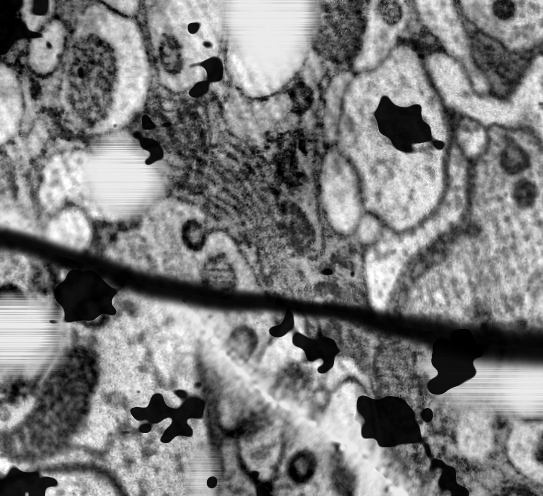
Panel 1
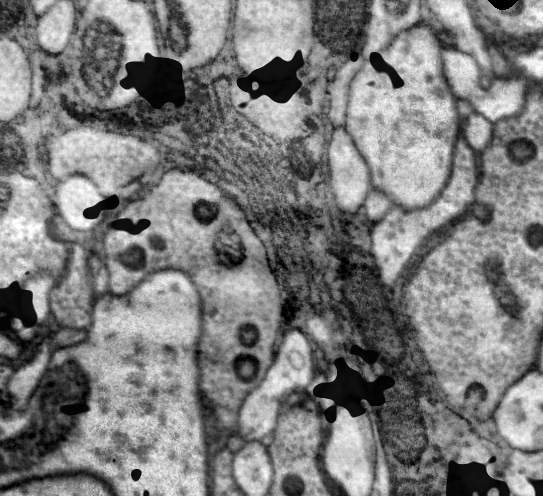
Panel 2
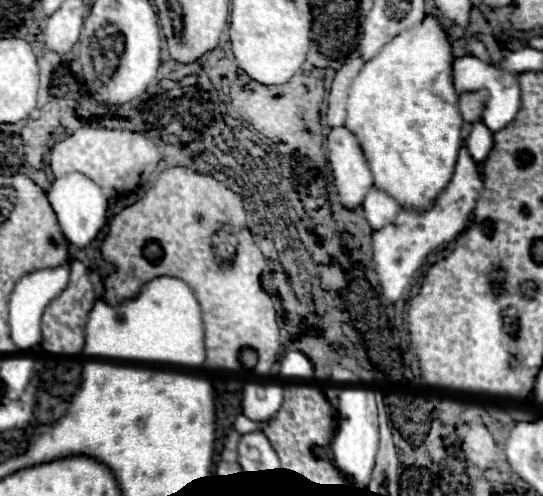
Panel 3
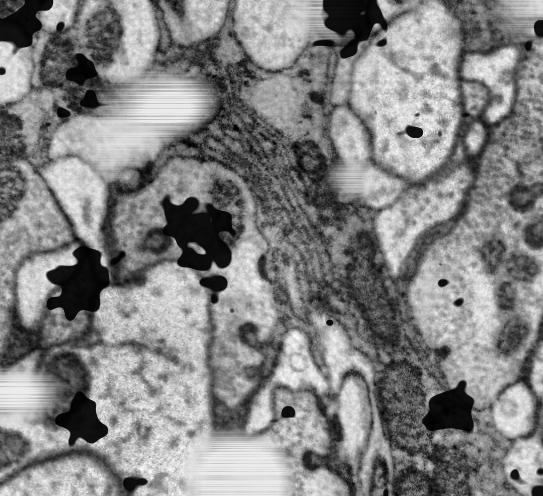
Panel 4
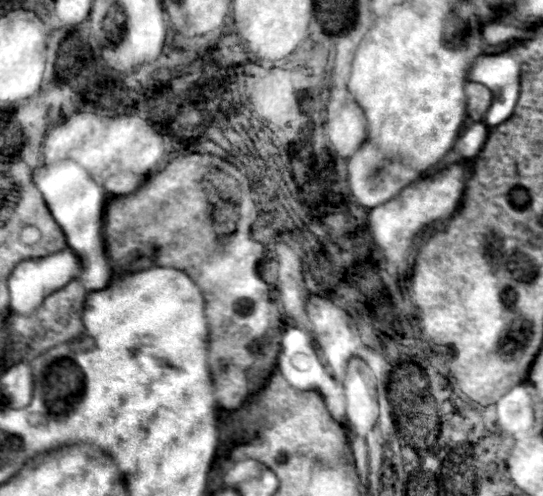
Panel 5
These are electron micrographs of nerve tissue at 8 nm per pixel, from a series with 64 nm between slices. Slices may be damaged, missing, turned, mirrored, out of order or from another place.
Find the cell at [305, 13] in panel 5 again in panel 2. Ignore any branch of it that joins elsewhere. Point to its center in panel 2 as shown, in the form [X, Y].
[274, 28]

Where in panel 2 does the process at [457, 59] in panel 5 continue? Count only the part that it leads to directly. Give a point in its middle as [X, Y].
[404, 118]

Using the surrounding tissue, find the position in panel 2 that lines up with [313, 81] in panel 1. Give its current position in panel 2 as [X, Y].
[319, 75]

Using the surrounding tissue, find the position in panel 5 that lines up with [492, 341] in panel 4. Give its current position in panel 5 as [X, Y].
[497, 344]

